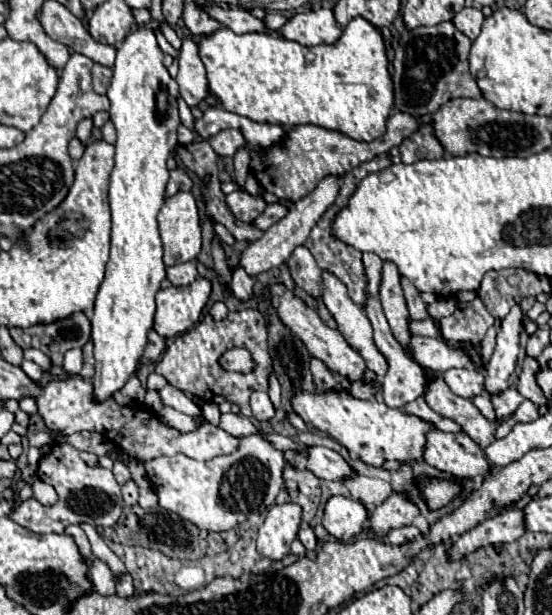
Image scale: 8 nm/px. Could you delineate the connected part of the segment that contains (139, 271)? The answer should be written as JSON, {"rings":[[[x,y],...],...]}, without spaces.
{"rings":[[[135,27],[125,37],[121,47],[117,49],[107,97],[111,101],[109,113],[117,129],[117,143],[115,143],[115,169],[111,173],[111,185],[109,185],[109,203],[113,213],[111,259],[105,269],[105,279],[99,285],[91,317],[95,358],[93,387],[95,387],[95,397],[99,401],[119,391],[125,385],[125,381],[137,371],[137,363],[147,345],[147,331],[153,327],[155,293],[159,291],[159,285],[165,279],[163,245],[157,227],[157,213],[165,201],[165,185],[169,179],[165,161],[173,151],[173,147],[177,145],[177,127],[181,125],[181,119],[177,111],[179,87],[163,65],[163,51],[157,45],[153,29]]]}

